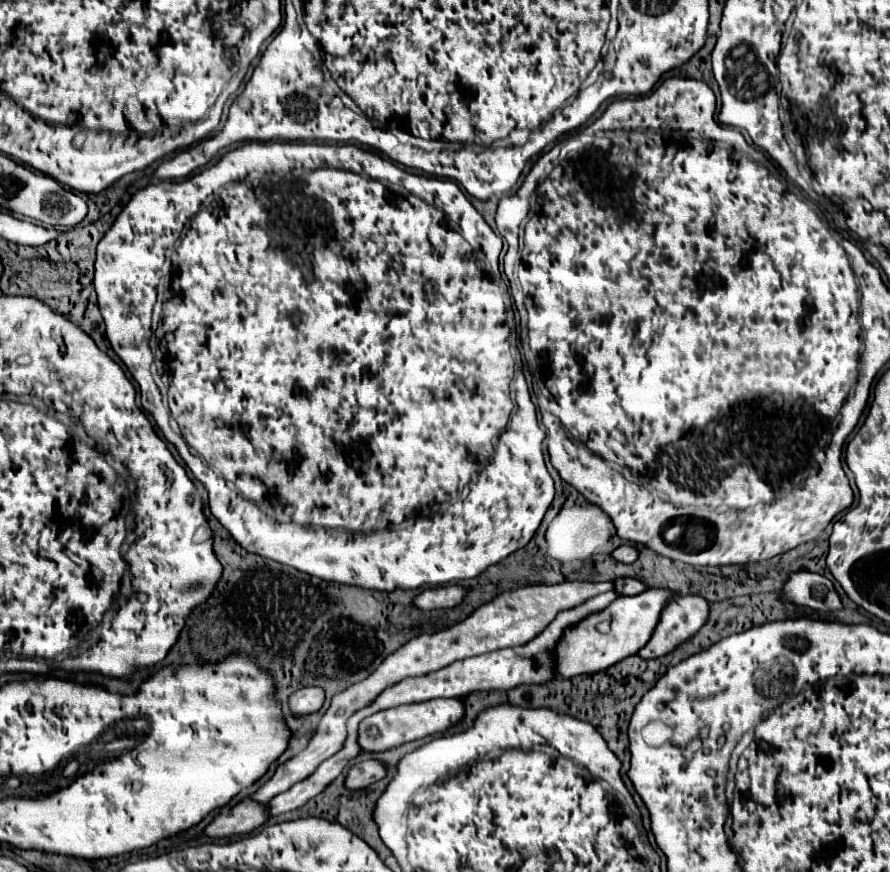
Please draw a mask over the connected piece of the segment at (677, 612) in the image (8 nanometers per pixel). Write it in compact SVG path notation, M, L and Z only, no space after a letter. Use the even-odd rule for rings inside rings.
M677 596L665 604L651 640L641 648L641 658L659 658L693 636L705 622L709 604L701 596Z

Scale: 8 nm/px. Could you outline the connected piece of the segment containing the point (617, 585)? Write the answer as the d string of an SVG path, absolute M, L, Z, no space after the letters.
M617 578L613 580L613 590L621 596L637 596L645 590L645 584L635 578Z

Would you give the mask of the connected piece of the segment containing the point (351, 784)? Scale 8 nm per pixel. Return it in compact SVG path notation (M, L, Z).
M367 760L367 762L355 764L349 770L343 784L349 790L359 790L359 788L365 788L365 786L373 784L375 780L379 780L383 776L385 776L385 764L379 762L379 760Z

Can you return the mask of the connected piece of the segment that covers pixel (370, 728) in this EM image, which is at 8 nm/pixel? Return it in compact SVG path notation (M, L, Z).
M437 698L421 704L405 704L405 706L381 710L361 720L357 744L361 746L361 752L383 752L399 744L425 738L429 734L443 732L455 722L459 722L461 718L463 718L463 702L457 698Z

